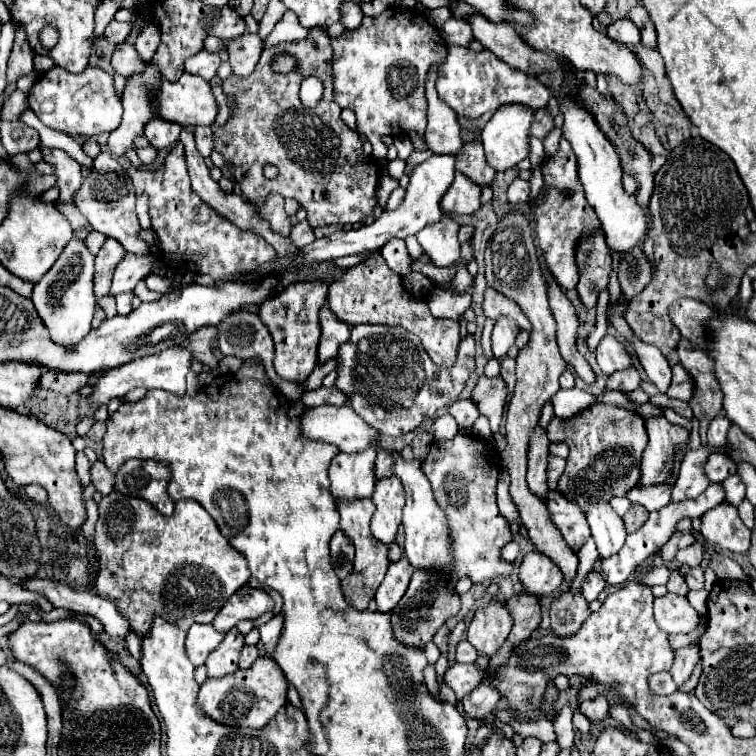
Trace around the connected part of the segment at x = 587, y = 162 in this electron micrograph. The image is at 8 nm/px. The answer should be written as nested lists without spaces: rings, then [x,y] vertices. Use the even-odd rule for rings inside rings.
[[[563,100],[561,112],[565,116],[563,136],[569,140],[569,144],[573,146],[573,152],[577,156],[577,164],[579,164],[577,170],[579,170],[579,180],[585,188],[585,198],[601,220],[601,230],[605,234],[605,242],[607,242],[609,250],[615,252],[619,258],[623,258],[633,248],[643,244],[643,240],[649,232],[649,212],[637,202],[635,194],[627,194],[623,190],[623,182],[621,182],[623,172],[621,172],[617,152],[605,140],[603,132],[599,130],[599,126],[593,120],[593,116],[587,110],[573,104],[571,100]]]

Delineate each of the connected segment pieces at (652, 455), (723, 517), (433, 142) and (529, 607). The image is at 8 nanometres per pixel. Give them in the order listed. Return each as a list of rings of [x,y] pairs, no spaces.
[[[650,416],[644,420],[649,441],[641,458],[641,488],[663,484],[671,476],[675,446],[690,438],[686,428],[670,423],[664,416]]]
[[[721,502],[701,516],[701,534],[707,542],[715,542],[719,549],[737,554],[749,550],[749,528],[741,522],[737,508],[729,502]]]
[[[437,68],[429,72],[429,84],[427,84],[427,130],[425,130],[425,142],[433,154],[457,154],[461,150],[461,126],[457,120],[457,114],[439,100],[435,92],[435,78]]]
[[[521,592],[519,596],[513,596],[507,600],[507,608],[513,614],[513,630],[509,634],[509,640],[505,640],[505,644],[501,646],[501,650],[497,654],[491,656],[489,660],[489,670],[497,670],[507,656],[515,650],[515,646],[519,646],[521,642],[525,642],[531,632],[539,626],[541,614],[539,614],[539,602],[535,596],[529,596],[527,592]]]

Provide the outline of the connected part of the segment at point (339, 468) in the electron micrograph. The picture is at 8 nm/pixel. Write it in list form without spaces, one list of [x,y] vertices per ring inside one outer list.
[[[375,444],[355,454],[339,452],[329,466],[331,494],[335,498],[371,498],[375,484],[375,456]]]

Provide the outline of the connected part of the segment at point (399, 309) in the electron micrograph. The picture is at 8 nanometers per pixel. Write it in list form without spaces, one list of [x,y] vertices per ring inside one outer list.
[[[375,256],[375,258],[361,262],[359,266],[347,268],[337,280],[331,282],[327,302],[329,302],[331,312],[339,320],[345,320],[349,326],[357,326],[357,324],[401,326],[419,336],[423,348],[427,350],[435,366],[451,368],[455,364],[459,342],[461,342],[459,322],[447,320],[447,318],[435,318],[429,312],[427,300],[417,298],[411,292],[407,292],[407,288],[403,286],[403,278],[387,268],[383,256]]]

